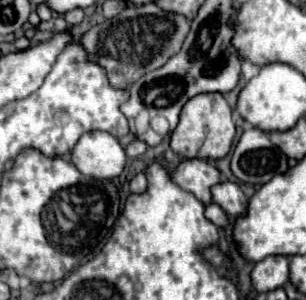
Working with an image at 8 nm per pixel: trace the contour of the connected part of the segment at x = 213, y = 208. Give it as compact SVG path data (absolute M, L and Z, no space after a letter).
M210 203L210 205L206 207L206 217L208 217L212 223L216 223L218 227L228 227L228 217L226 217L226 213L224 213L216 203Z

